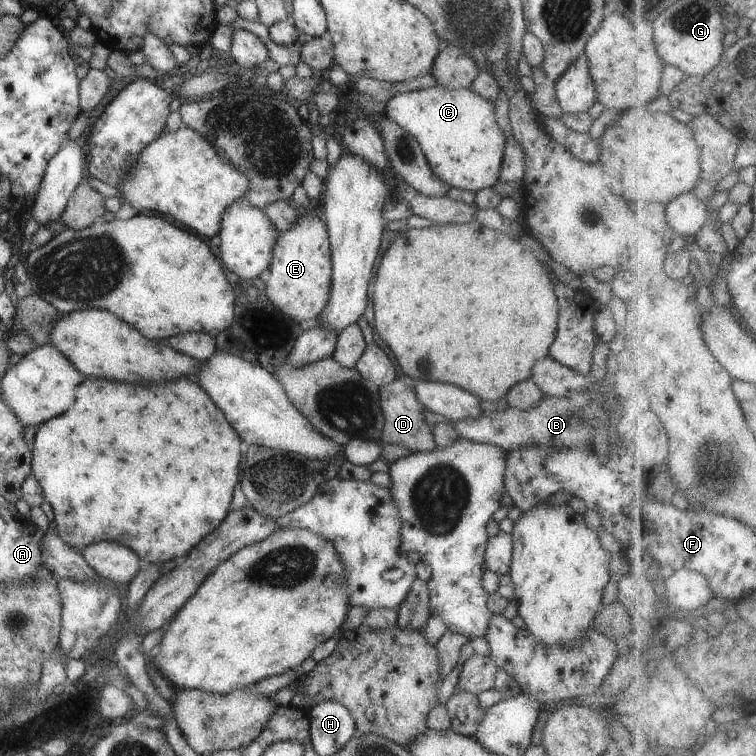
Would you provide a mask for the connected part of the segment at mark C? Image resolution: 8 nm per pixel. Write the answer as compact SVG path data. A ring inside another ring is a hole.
M436 85L429 89L398 93L386 102L382 114L401 125L407 133L410 133L418 141L434 174L451 187L458 186L458 188L468 190L468 192L478 192L493 187L500 179L503 150L507 138L498 124L495 106L484 97L476 94L471 88L448 90Z

